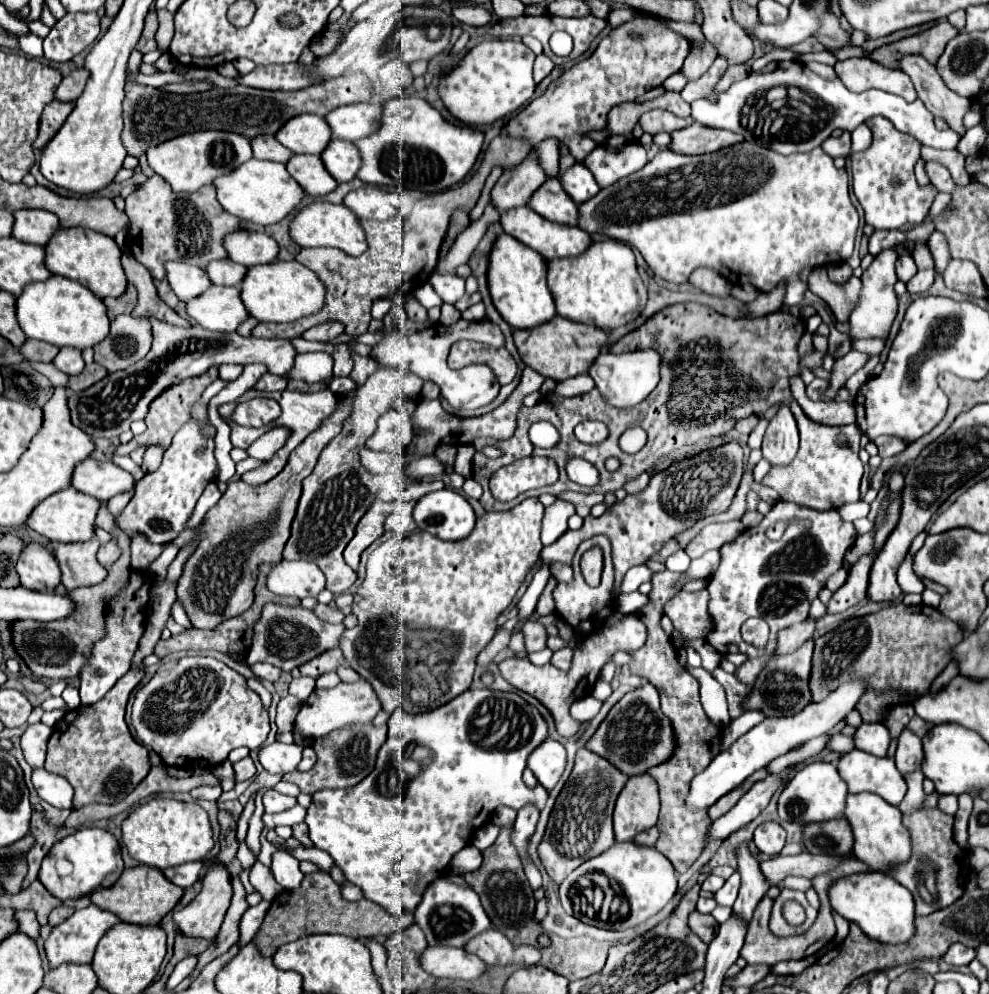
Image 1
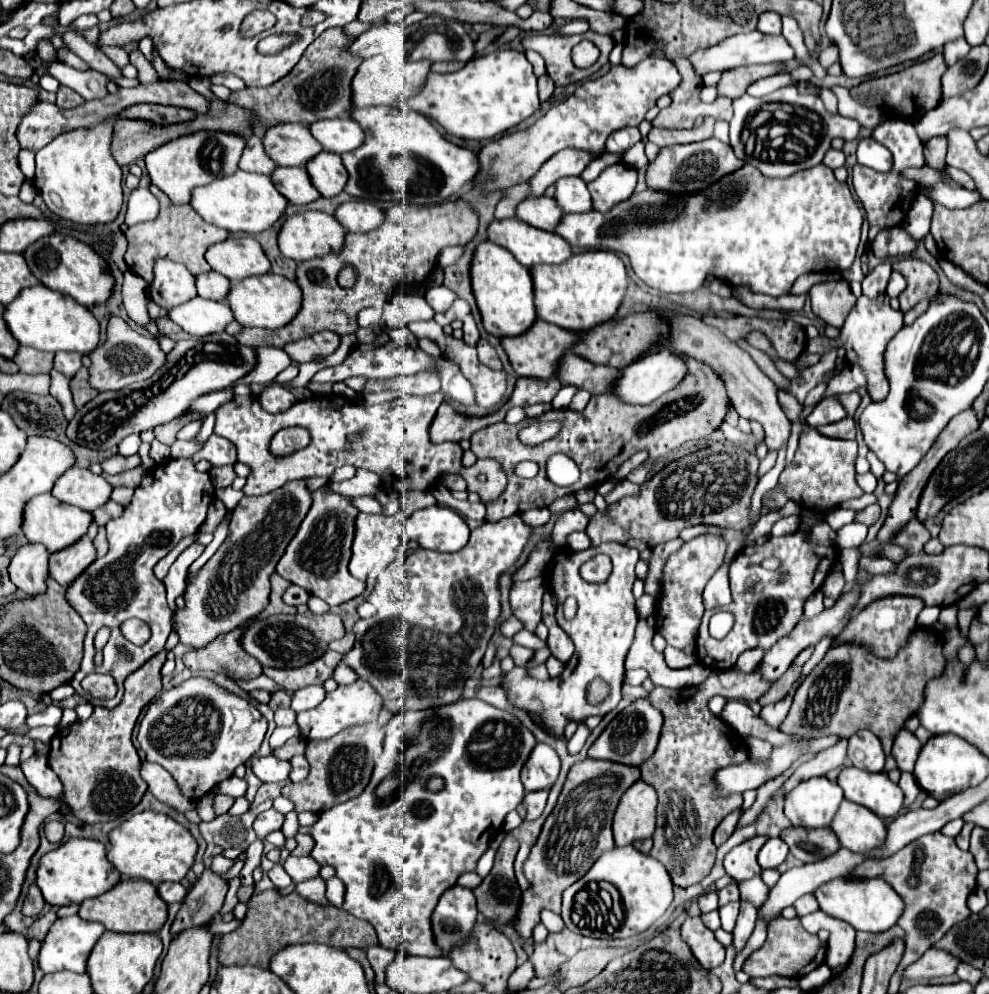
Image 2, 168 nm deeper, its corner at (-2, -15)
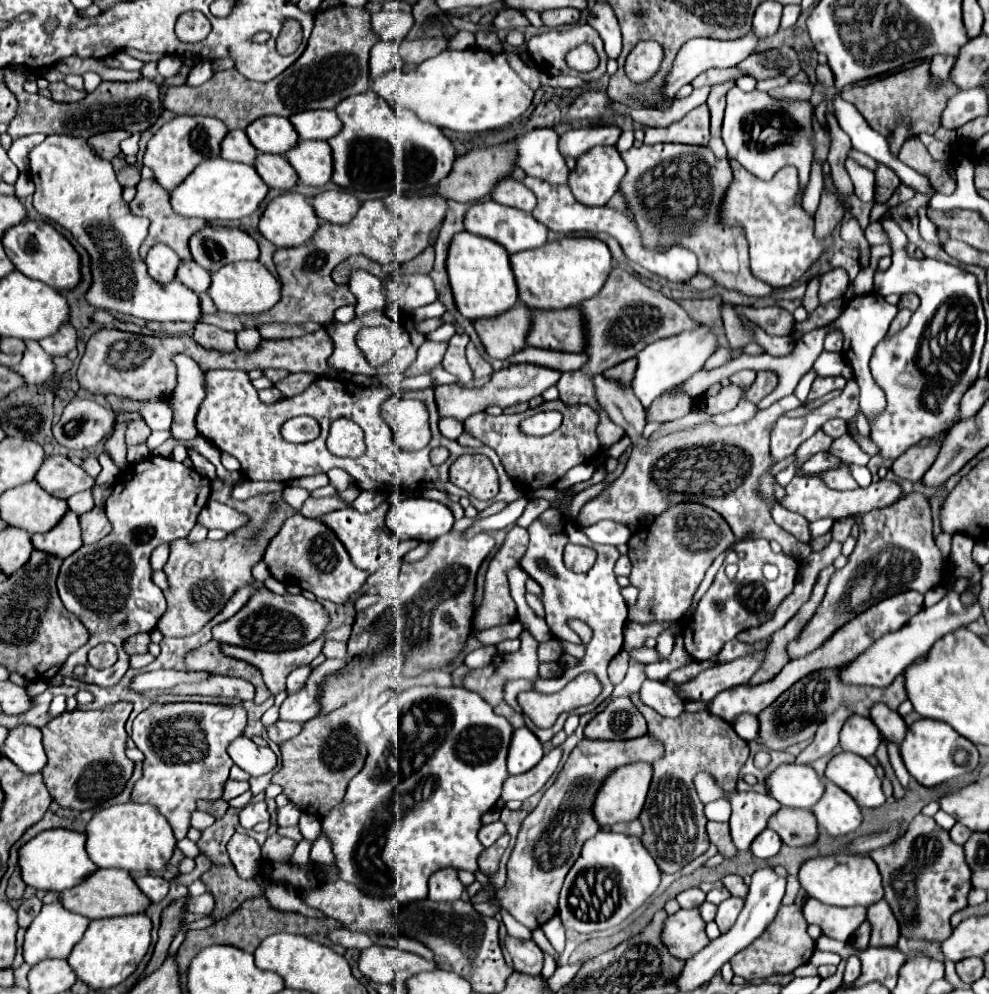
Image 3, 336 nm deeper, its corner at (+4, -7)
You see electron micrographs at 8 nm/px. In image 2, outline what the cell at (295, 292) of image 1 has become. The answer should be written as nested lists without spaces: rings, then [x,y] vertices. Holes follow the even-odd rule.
[[[266,273],[266,275],[254,275],[254,277],[246,277],[238,283],[232,283],[230,293],[226,295],[226,301],[234,313],[234,319],[242,327],[280,329],[280,327],[288,325],[294,319],[294,315],[300,311],[302,291],[298,289],[296,281],[290,281],[282,275]]]

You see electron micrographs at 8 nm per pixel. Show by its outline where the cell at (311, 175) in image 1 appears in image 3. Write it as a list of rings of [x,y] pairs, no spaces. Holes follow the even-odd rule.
[[[260,153],[254,167],[268,187],[290,191],[298,183],[296,169],[292,169],[292,165],[288,163],[288,159],[284,155]]]

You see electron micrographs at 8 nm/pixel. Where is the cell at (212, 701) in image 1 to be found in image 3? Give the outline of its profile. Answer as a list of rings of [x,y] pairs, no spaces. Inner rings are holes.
[[[152,703],[152,705],[150,705],[148,709],[144,709],[144,711],[134,719],[134,723],[132,723],[132,735],[130,735],[130,737],[132,737],[132,741],[136,743],[136,747],[138,747],[140,751],[144,751],[144,755],[146,755],[146,761],[144,761],[144,775],[142,775],[142,779],[134,785],[132,801],[154,805],[154,807],[168,819],[168,823],[172,825],[176,839],[184,839],[186,833],[188,833],[188,829],[190,829],[190,815],[192,815],[192,811],[196,809],[196,801],[198,801],[198,799],[218,799],[218,797],[222,797],[222,785],[224,785],[224,781],[228,779],[228,771],[230,771],[230,767],[232,767],[232,759],[230,759],[230,755],[228,755],[226,749],[228,749],[228,745],[230,745],[234,739],[238,739],[238,737],[244,735],[246,723],[248,723],[248,715],[246,715],[246,709],[244,709],[242,705],[214,705],[214,703]]]

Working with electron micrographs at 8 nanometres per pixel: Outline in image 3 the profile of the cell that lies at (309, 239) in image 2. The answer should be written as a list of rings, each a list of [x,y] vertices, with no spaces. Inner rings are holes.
[[[294,191],[272,199],[258,225],[260,233],[276,247],[300,247],[318,227],[320,219],[310,201]]]

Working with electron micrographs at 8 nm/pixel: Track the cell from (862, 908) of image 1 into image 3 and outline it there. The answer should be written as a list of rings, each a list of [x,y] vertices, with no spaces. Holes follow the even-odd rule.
[[[828,855],[810,859],[800,867],[798,879],[810,897],[834,907],[870,907],[884,897],[880,871],[866,855],[836,855],[836,859]]]

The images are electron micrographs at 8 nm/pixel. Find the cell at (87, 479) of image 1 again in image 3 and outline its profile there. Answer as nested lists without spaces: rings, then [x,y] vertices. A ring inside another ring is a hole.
[[[62,455],[46,457],[36,473],[36,481],[44,491],[58,499],[70,499],[72,495],[94,487],[94,477]]]

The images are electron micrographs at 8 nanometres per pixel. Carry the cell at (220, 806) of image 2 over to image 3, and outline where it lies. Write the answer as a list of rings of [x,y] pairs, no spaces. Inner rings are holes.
[[[200,799],[196,805],[198,805],[200,811],[208,811],[208,813],[214,815],[214,817],[222,817],[222,815],[226,813],[226,809],[228,809],[228,803],[226,803],[224,799],[214,799],[214,801],[204,801],[204,799]]]

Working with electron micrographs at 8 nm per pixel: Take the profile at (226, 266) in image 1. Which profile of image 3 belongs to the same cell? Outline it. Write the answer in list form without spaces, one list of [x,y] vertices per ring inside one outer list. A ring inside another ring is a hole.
[[[194,261],[190,263],[180,263],[178,271],[176,271],[176,277],[188,287],[192,289],[194,293],[204,293],[208,291],[212,279],[210,279],[210,273],[204,271],[200,265],[196,265]]]

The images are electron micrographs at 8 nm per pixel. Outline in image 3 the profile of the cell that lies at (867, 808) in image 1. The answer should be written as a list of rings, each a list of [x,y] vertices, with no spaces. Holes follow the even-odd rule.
[[[828,781],[826,791],[812,813],[818,819],[818,827],[832,837],[854,833],[862,823],[862,811],[856,801],[838,785],[832,785]]]

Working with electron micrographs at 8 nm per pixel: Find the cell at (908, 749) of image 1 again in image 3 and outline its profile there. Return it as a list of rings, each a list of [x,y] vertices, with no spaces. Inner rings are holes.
[[[880,703],[880,705],[872,707],[870,719],[872,719],[874,725],[880,729],[882,737],[884,737],[886,741],[896,743],[896,745],[900,745],[900,743],[904,741],[904,737],[906,737],[906,733],[908,733],[908,727],[906,727],[904,719],[902,719],[896,711],[892,711],[892,709],[888,709],[888,707],[884,707],[884,705]]]

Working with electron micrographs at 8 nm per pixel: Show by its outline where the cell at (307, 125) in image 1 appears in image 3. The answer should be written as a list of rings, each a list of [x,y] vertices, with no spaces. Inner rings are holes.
[[[260,117],[258,121],[250,123],[246,129],[250,143],[262,153],[278,153],[284,155],[288,149],[296,147],[300,141],[294,125],[290,119],[284,117]]]

